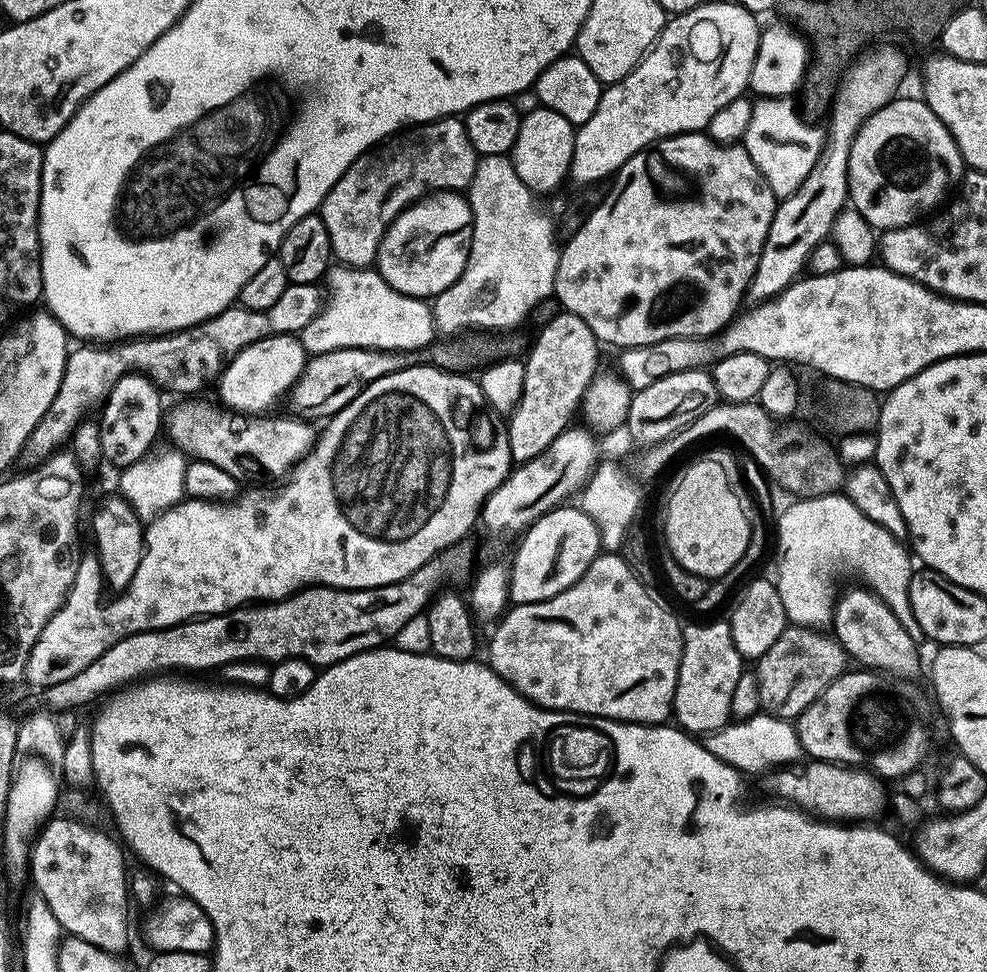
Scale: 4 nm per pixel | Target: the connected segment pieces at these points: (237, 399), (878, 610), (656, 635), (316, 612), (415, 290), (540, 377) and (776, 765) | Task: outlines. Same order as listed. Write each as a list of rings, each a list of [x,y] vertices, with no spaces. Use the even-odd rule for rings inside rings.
[[[295,335],[267,336],[254,342],[247,350],[237,352],[219,373],[218,384],[225,388],[224,396],[232,400],[231,407],[241,413],[260,414],[280,395],[287,393],[304,372],[306,353]]]
[[[867,587],[852,588],[844,597],[835,601],[834,635],[840,641],[844,651],[857,665],[881,674],[894,672],[900,678],[912,678],[920,668],[920,652],[918,641],[910,638],[906,626],[894,618],[890,606]]]
[[[601,554],[590,562],[586,574],[578,578],[574,586],[570,586],[565,592],[554,594],[554,598],[546,598],[542,602],[533,604],[518,604],[509,607],[502,619],[495,625],[496,633],[488,644],[488,657],[486,663],[489,668],[502,677],[502,679],[516,691],[526,697],[527,700],[540,708],[550,708],[554,712],[577,712],[583,716],[601,716],[607,720],[623,720],[626,724],[654,724],[663,725],[664,720],[673,715],[672,699],[678,682],[678,670],[682,662],[682,650],[684,649],[684,629],[681,621],[676,621],[676,616],[668,608],[663,608],[654,597],[648,593],[645,581],[641,579],[619,554]]]
[[[465,538],[459,544],[445,548],[440,555],[426,562],[414,574],[402,578],[393,584],[377,588],[326,588],[323,586],[308,586],[297,590],[291,596],[275,602],[260,602],[255,606],[236,608],[232,612],[223,612],[221,616],[202,616],[195,620],[185,620],[172,628],[159,628],[153,632],[139,632],[115,643],[102,657],[95,659],[90,666],[68,678],[65,682],[55,683],[54,686],[43,689],[42,696],[45,707],[52,713],[64,709],[77,709],[80,705],[94,699],[96,694],[102,694],[126,682],[130,682],[144,674],[160,674],[163,668],[215,668],[220,670],[225,665],[240,661],[261,661],[269,665],[280,660],[288,660],[297,656],[309,660],[317,666],[337,664],[359,652],[368,652],[372,648],[387,645],[390,638],[396,637],[410,622],[410,618],[421,615],[432,603],[433,596],[441,589],[440,583],[448,576],[464,576],[472,568],[471,539]]]
[[[434,192],[414,204],[409,204],[390,221],[379,244],[376,270],[383,280],[399,293],[430,300],[444,293],[462,274],[468,261],[471,241],[472,207],[468,204],[467,195],[460,192]]]
[[[557,311],[557,316],[541,330],[536,341],[532,344],[528,356],[524,360],[524,385],[522,386],[522,398],[518,406],[507,417],[508,449],[513,461],[523,462],[542,455],[554,442],[554,438],[561,436],[573,423],[572,415],[577,415],[581,407],[584,392],[590,386],[590,382],[597,375],[596,369],[596,348],[598,341],[596,335],[578,318],[578,314]]]
[[[767,714],[746,716],[729,722],[717,732],[707,733],[702,743],[706,750],[710,750],[710,754],[714,754],[714,758],[726,762],[742,774],[764,772],[767,768],[780,770],[785,766],[792,766],[792,763],[802,756],[795,723]]]

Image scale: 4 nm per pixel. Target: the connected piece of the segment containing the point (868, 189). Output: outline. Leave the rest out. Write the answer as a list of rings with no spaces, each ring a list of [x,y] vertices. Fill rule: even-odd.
[[[897,98],[868,117],[852,139],[848,198],[871,228],[905,228],[935,213],[945,203],[944,195],[952,184],[953,188],[959,185],[965,172],[964,159],[950,130],[928,103],[920,98]]]

